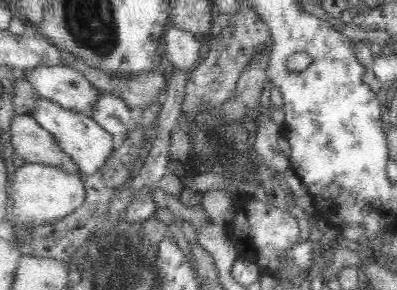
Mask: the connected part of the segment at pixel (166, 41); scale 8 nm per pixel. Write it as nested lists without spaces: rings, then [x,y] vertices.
[[[169,26],[163,36],[163,58],[173,68],[190,71],[202,59],[205,46],[191,32]]]

